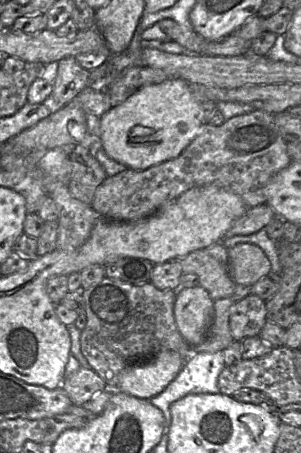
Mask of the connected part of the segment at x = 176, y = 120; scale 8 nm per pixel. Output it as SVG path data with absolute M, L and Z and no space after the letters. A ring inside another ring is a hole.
M173 77L140 88L125 102L105 112L100 117L101 149L128 169L146 170L178 157L203 124L201 103L193 94L190 83Z

